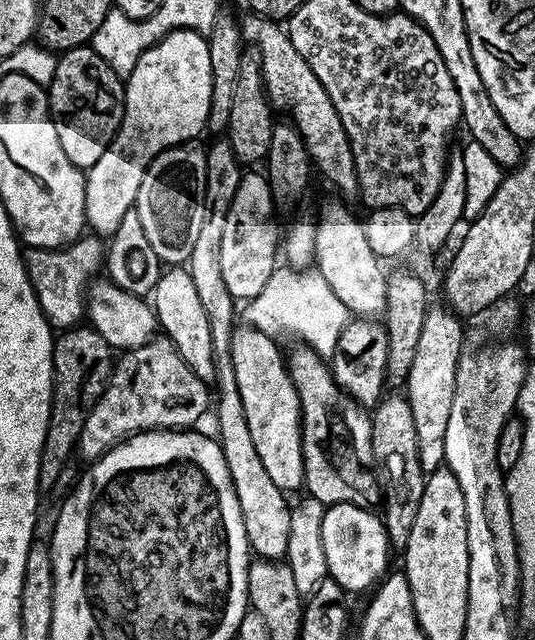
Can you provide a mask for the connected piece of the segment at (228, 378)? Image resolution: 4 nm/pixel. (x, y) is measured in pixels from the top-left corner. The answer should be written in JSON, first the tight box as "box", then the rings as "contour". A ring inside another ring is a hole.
{"box":[187,139,291,561],"contour":[[[217,139],[210,149],[204,150],[205,154],[205,214],[203,224],[199,230],[199,236],[195,238],[195,251],[191,251],[187,262],[187,268],[191,275],[191,280],[195,282],[195,292],[203,306],[204,313],[209,316],[211,323],[211,347],[213,348],[213,358],[217,375],[215,378],[215,409],[217,405],[217,433],[216,440],[221,443],[221,450],[227,459],[227,471],[233,480],[235,495],[239,499],[239,511],[243,515],[243,527],[247,531],[250,550],[258,558],[266,561],[280,561],[287,551],[287,535],[291,535],[291,515],[289,514],[290,502],[285,502],[286,494],[267,475],[267,470],[263,468],[263,462],[259,460],[258,453],[255,452],[255,443],[251,443],[251,431],[247,428],[247,415],[243,415],[243,399],[239,399],[239,387],[235,383],[235,367],[231,363],[231,339],[235,322],[239,317],[239,309],[236,309],[235,298],[231,291],[227,291],[227,283],[223,279],[223,266],[219,259],[219,250],[223,248],[223,227],[227,227],[227,215],[231,211],[231,203],[235,199],[235,191],[239,191],[239,183],[243,176],[242,162],[237,160],[233,144],[227,139]]]}

